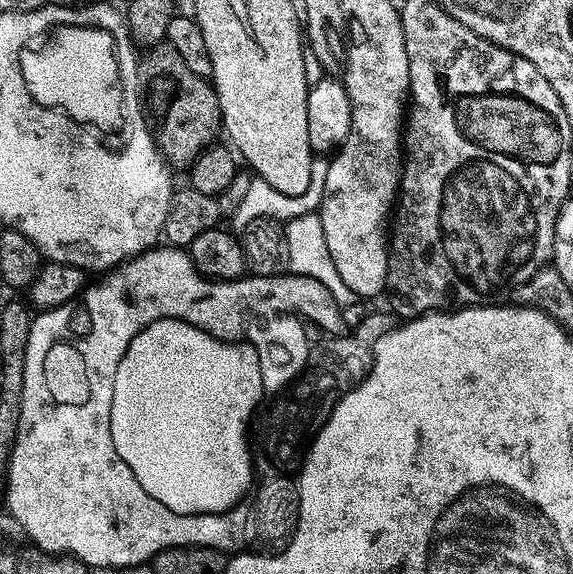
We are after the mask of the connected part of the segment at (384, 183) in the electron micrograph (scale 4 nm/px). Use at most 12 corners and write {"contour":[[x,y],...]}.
{"contour":[[351,111],[319,212],[358,299],[386,292],[407,115]]}

